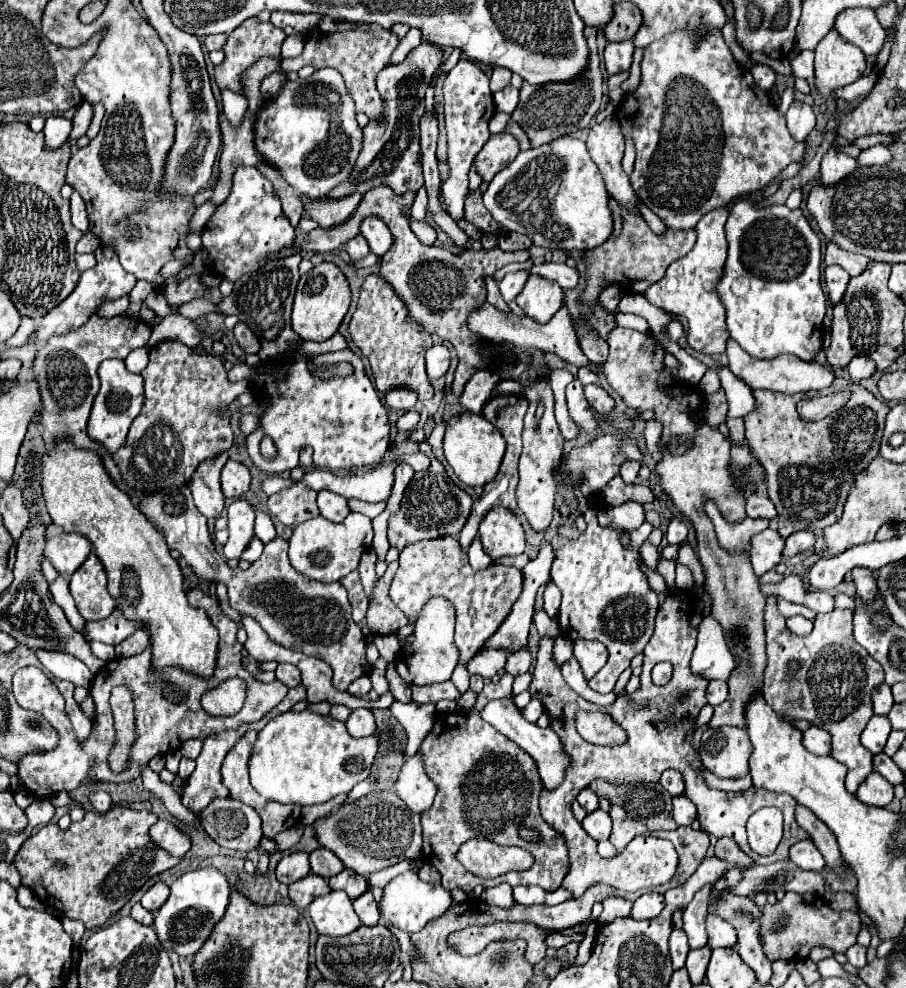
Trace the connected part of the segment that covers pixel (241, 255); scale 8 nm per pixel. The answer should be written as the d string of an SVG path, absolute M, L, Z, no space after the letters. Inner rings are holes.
M238 167L232 193L208 219L202 231L202 243L210 253L210 269L230 281L236 281L242 273L258 269L266 255L292 245L294 227L284 217L272 183L256 167Z

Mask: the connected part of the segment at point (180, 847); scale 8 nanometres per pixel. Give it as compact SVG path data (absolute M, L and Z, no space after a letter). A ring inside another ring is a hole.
M158 821L150 829L150 837L168 853L174 853L176 857L184 857L190 849L190 837L182 833L174 821Z

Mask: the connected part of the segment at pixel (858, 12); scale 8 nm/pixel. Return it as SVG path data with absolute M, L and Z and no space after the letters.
M866 7L846 9L836 19L834 29L838 29L838 25L842 25L840 35L846 41L852 41L856 47L860 47L866 57L876 57L882 51L886 41L886 31L878 23L874 9L866 9Z

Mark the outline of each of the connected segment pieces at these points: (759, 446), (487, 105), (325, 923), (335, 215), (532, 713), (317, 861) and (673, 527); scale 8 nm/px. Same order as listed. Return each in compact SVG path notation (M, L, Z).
M834 379L828 387L828 391L840 389L852 389L848 405L840 413L832 413L816 423L800 419L796 395L762 389L754 391L756 407L744 417L746 445L764 467L764 485L778 509L778 533L784 539L802 529L816 531L836 523L842 517L844 497L848 497L852 477L878 455L888 407L850 379Z
M468 59L458 61L458 65L446 75L446 81L444 81L444 115L446 115L446 131L448 131L448 165L450 165L452 173L450 173L448 181L444 181L442 187L440 187L442 201L446 203L446 211L454 221L464 219L464 193L468 191L468 171L470 171L470 165L472 165L476 153L482 149L482 145L490 137L488 121L490 121L494 111L496 111L496 107L494 107L494 101L492 101L492 91L488 87L488 75L474 61L468 61Z
M330 891L316 899L308 907L308 913L320 935L342 937L360 927L360 919L352 909L352 899L344 891Z
M354 193L352 197L344 197L344 201L316 201L316 199L302 197L308 217L320 223L320 227L324 229L330 229L348 221L348 217L356 211L360 199L362 199L360 193Z
M532 699L523 709L524 718L530 723L536 723L539 717L544 713L542 704L537 699Z
M320 847L314 853L310 853L310 869L312 869L312 873L316 873L320 877L330 879L330 877L338 875L344 869L344 865L332 851Z
M674 517L674 519L670 521L670 525L668 525L668 531L666 531L666 539L668 539L668 543L670 543L670 545L674 545L674 543L682 543L682 541L686 539L686 535L688 535L688 527L686 527L686 523L680 521L678 517Z

